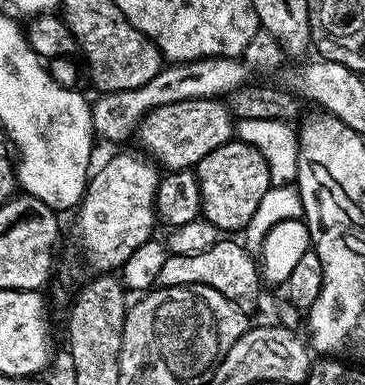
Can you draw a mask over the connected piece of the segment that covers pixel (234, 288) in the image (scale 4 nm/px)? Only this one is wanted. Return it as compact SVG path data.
M220 240L208 252L196 252L196 256L170 254L160 268L158 286L211 286L228 300L247 312L253 311L254 301L258 298L260 285L260 266L255 255L247 250L241 241Z

